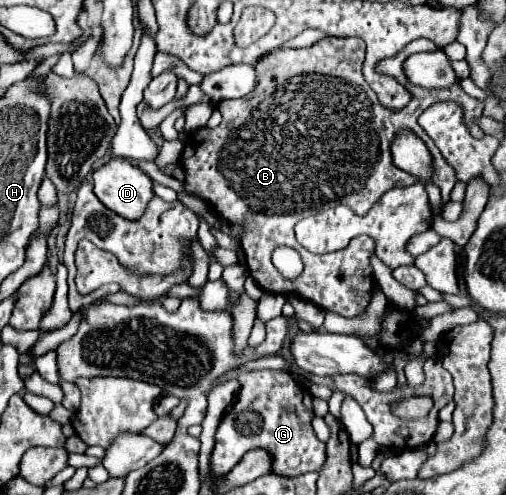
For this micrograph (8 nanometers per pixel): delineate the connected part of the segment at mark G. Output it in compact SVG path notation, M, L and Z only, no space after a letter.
M249 370L239 374L239 392L217 430L217 444L211 456L213 474L225 476L247 450L263 448L271 454L273 474L299 476L319 472L325 464L325 442L313 434L313 408L309 392L283 370Z

